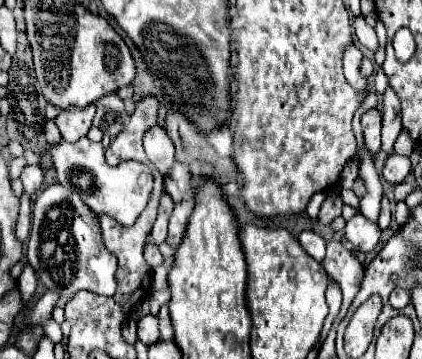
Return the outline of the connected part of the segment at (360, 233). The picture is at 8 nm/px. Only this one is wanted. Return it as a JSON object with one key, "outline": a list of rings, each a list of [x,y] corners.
{"outline":[[[355,215],[353,219],[347,221],[345,235],[347,235],[349,243],[353,243],[359,251],[367,253],[367,251],[375,249],[375,245],[379,243],[381,229],[379,229],[379,225],[375,221],[365,219],[363,215]]]}

